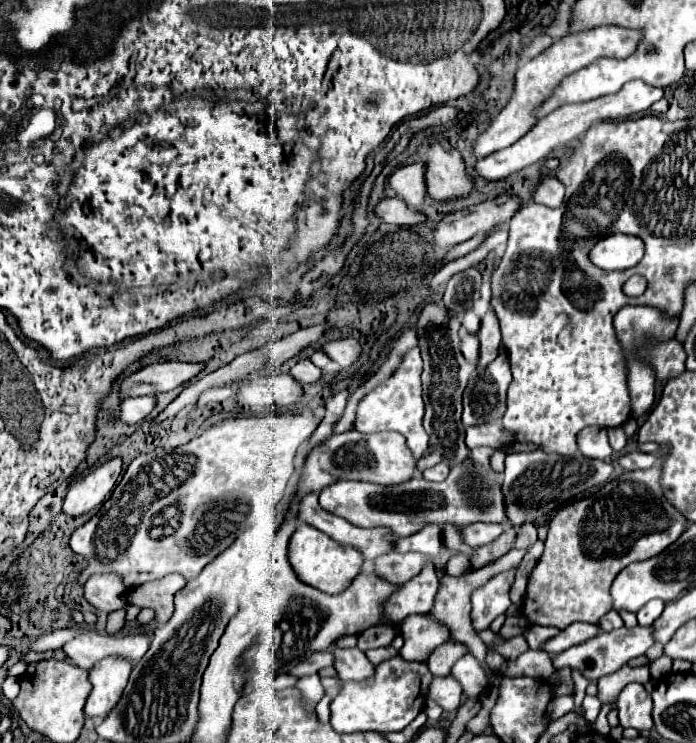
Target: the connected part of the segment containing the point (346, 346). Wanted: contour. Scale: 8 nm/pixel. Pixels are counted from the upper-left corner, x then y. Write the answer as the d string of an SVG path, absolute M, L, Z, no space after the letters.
M341 338L341 340L323 344L323 352L343 368L351 366L359 358L359 350L361 348L355 338Z

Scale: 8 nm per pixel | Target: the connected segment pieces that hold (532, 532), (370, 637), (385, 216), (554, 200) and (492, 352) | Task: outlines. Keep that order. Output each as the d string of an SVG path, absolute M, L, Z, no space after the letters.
M531 522L517 528L515 548L531 548L535 542L537 542L537 528Z
M377 624L367 628L363 634L359 634L359 650L369 650L369 648L381 648L381 646L389 646L393 642L393 638L397 636L395 628L389 624Z
M381 198L375 206L375 214L387 224L417 224L425 220L423 214L415 212L399 198Z
M545 176L541 180L541 184L537 186L537 190L533 192L531 200L537 202L537 204L547 204L547 206L559 206L561 200L563 200L563 194L565 194L565 188L561 182L557 182L553 176Z
M489 308L487 314L481 320L481 328L479 328L479 362L477 362L477 370L485 368L489 362L493 362L497 358L497 348L501 344L501 330L499 330L499 318L495 318L493 310Z

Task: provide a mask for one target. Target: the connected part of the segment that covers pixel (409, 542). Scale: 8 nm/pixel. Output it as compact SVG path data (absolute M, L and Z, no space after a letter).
M427 524L419 532L407 536L407 538L395 538L393 550L395 552L421 552L421 554L435 558L435 554L439 554L443 546L441 538L441 527L435 524Z

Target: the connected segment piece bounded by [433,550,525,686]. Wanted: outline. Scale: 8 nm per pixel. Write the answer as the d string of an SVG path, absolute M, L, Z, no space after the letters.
M511 550L511 552L507 552L503 558L499 558L499 560L495 560L495 562L491 562L491 564L487 564L483 570L473 570L467 578L455 578L455 576L443 576L443 580L441 580L441 586L439 586L439 592L437 592L437 596L435 596L435 606L433 606L433 616L435 618L439 618L441 622L445 622L447 624L447 628L451 630L451 634L453 634L453 638L455 640L459 640L459 642L463 642L467 648L469 648L469 652L483 664L483 668L487 674L489 674L489 681L491 685L498 686L499 682L501 682L501 674L491 670L487 664L485 664L485 654L487 654L487 646L481 642L481 638L477 636L477 632L473 630L473 626L471 626L471 618L469 618L469 610L471 610L471 604L469 604L469 596L471 596L471 592L479 586L479 584L483 584L485 580L489 580L493 574L499 574L499 572L503 572L503 570L511 570L511 568L517 568L517 564L521 562L521 556L525 554L525 550Z

